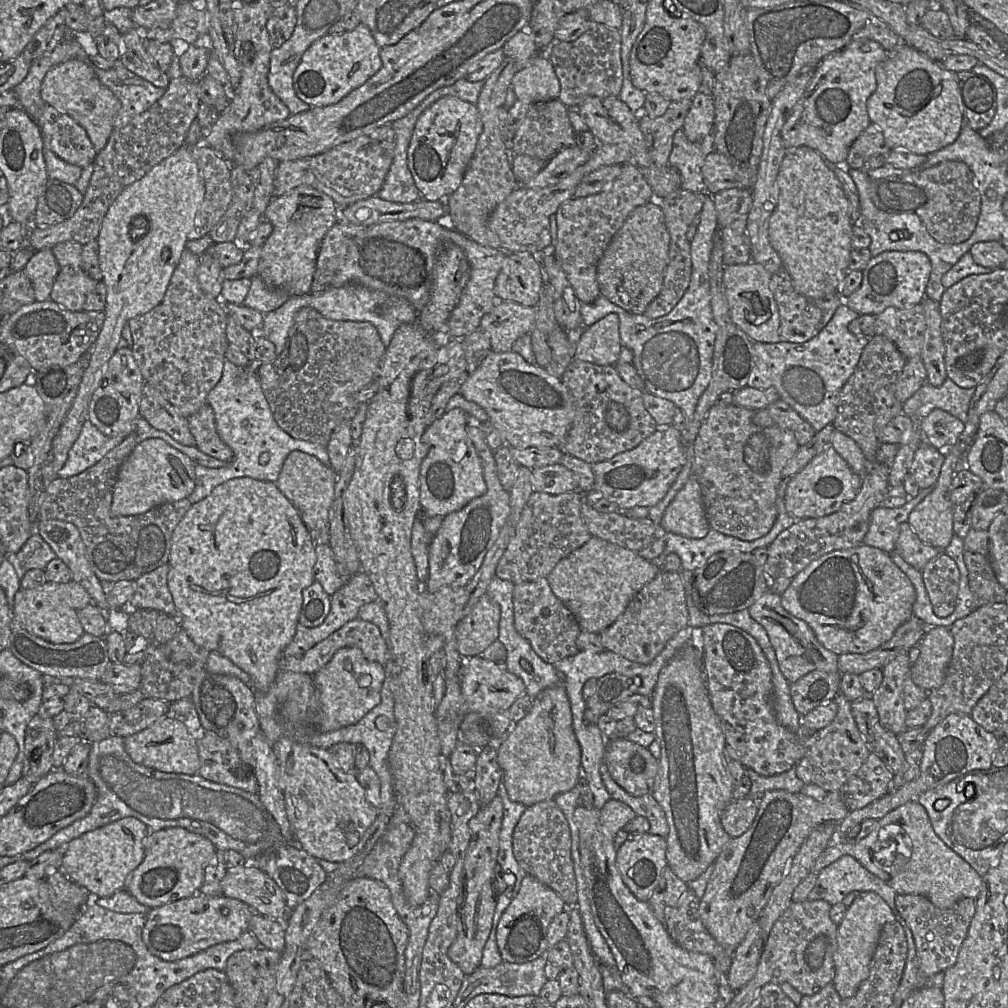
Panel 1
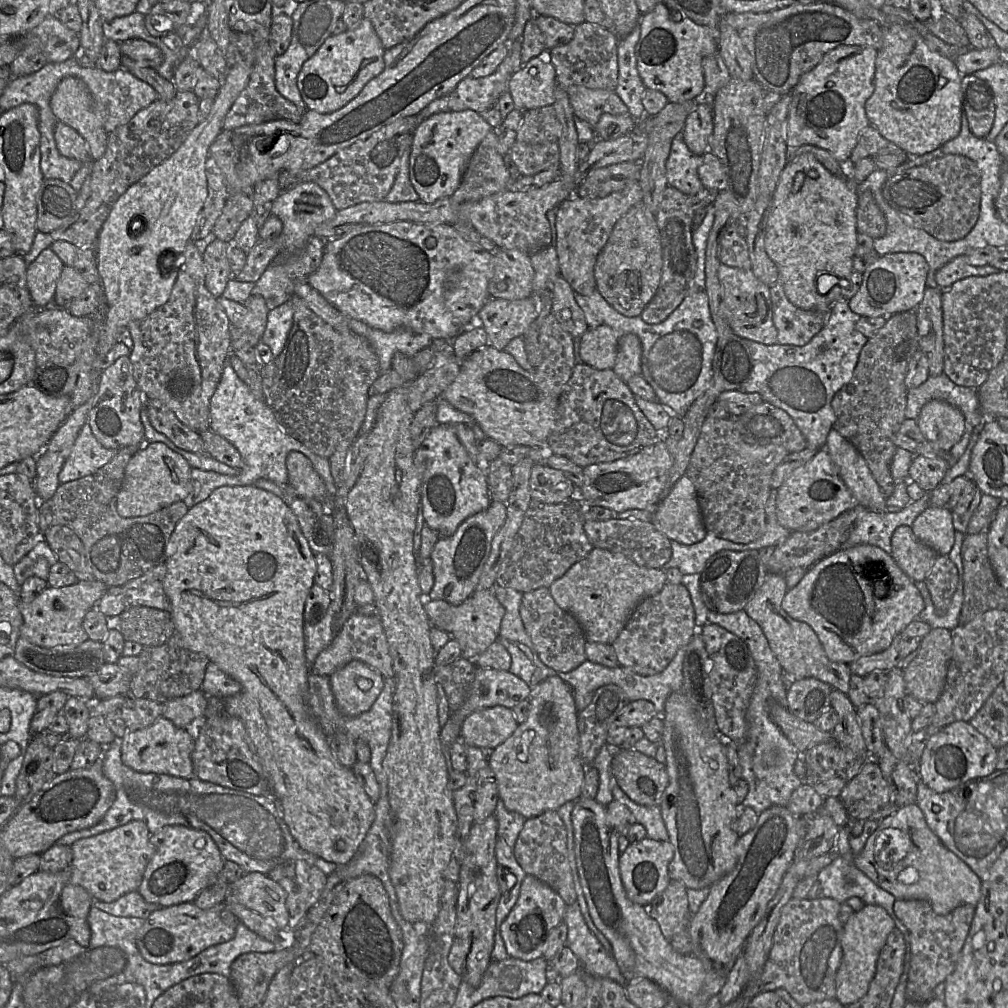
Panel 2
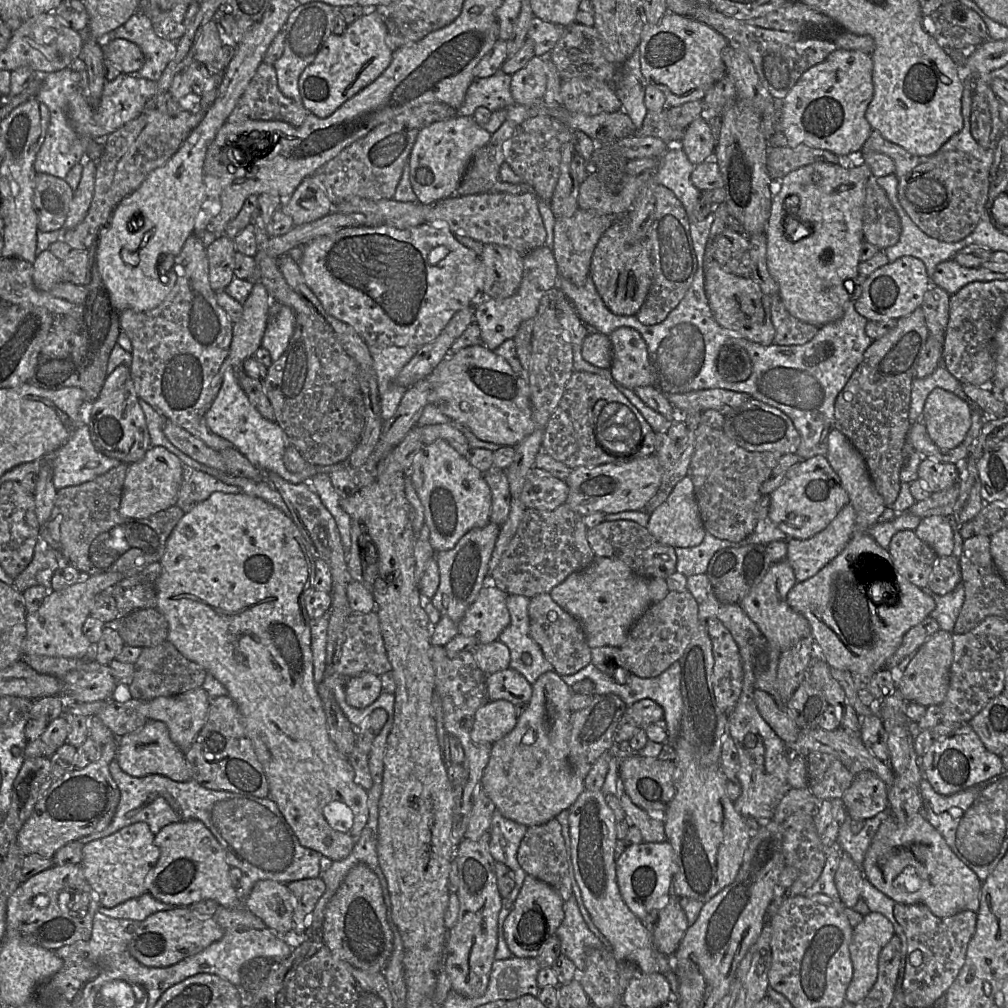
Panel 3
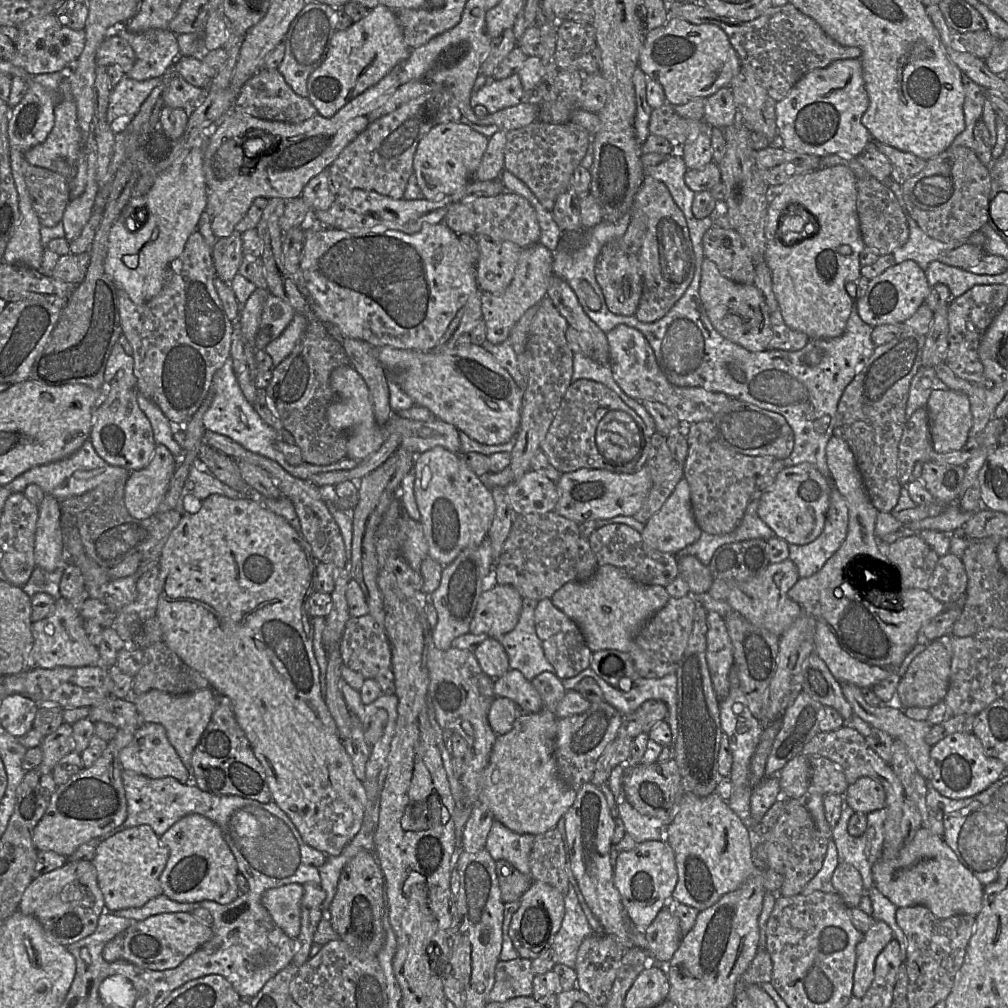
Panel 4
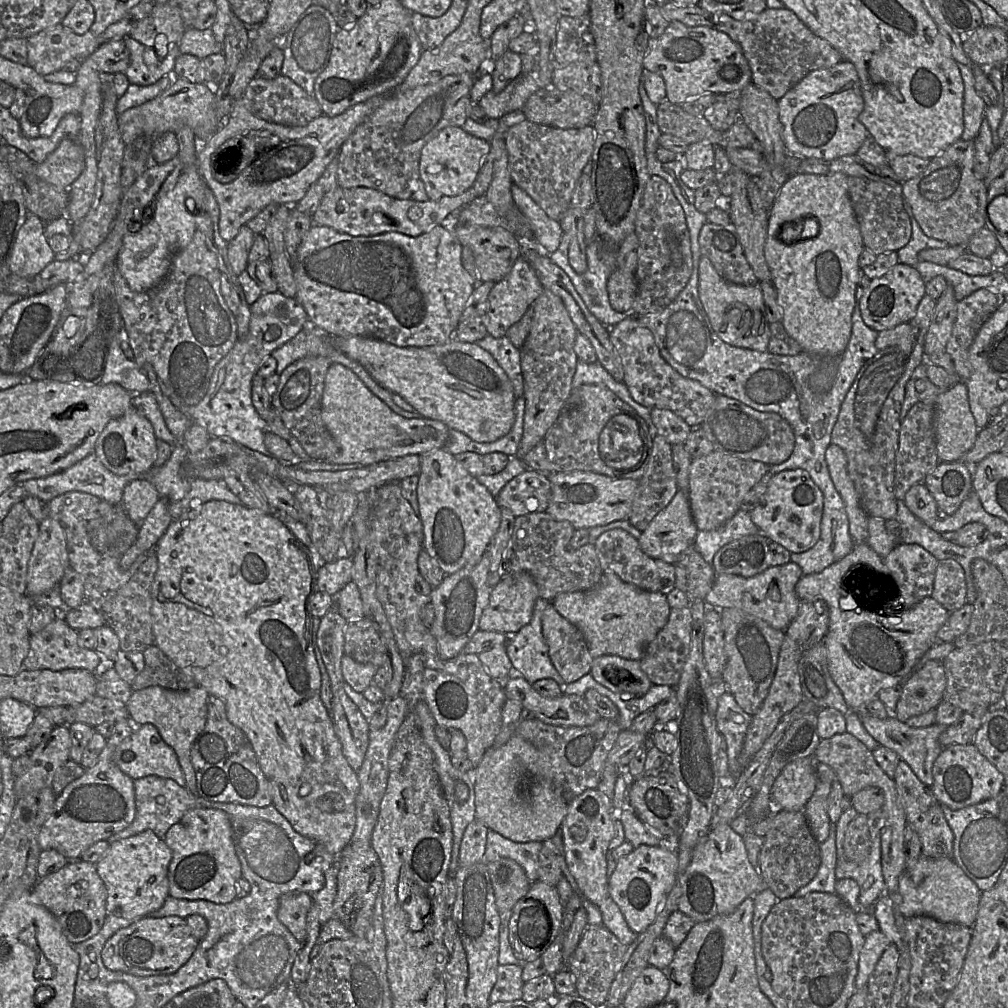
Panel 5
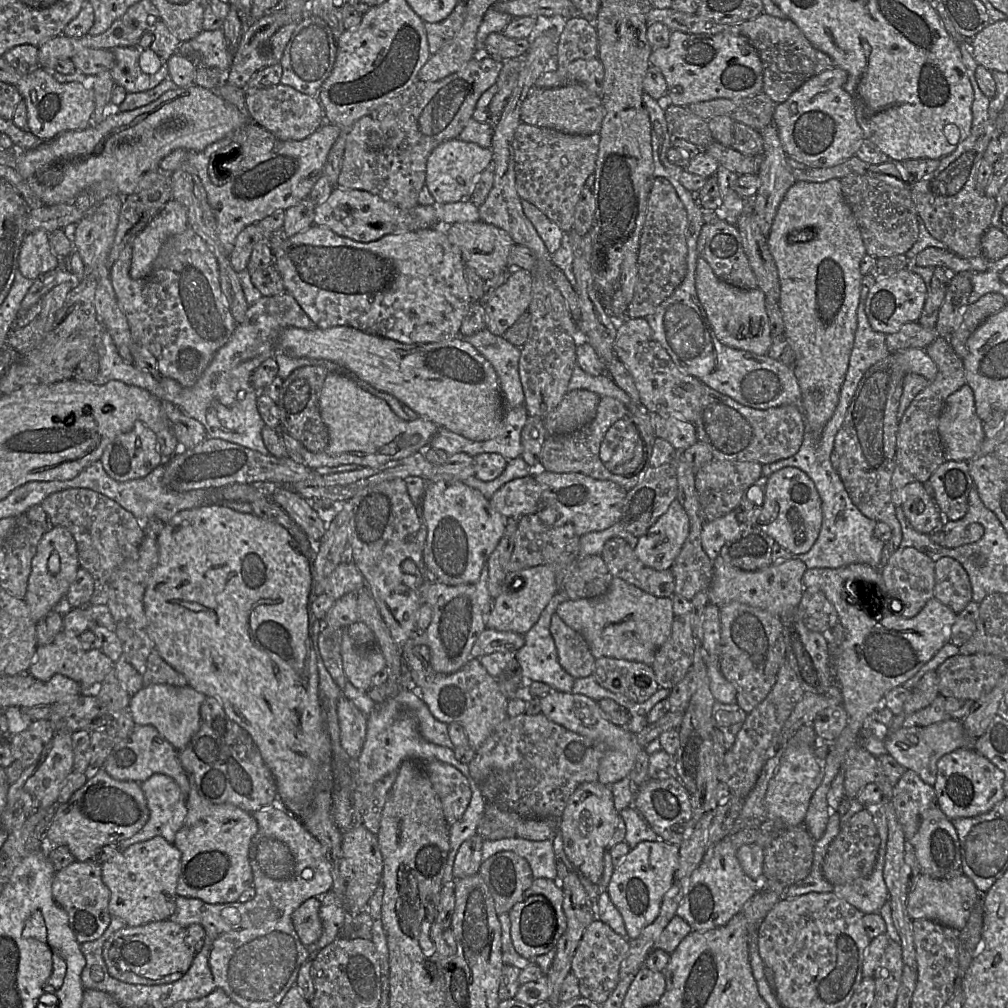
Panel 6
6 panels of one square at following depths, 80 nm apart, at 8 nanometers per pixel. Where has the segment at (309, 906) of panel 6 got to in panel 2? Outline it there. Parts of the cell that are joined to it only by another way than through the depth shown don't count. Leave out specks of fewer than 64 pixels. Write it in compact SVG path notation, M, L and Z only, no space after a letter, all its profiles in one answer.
M260 872L245 873L229 885L229 894L246 908L270 920L278 930L288 925L286 893L268 875Z

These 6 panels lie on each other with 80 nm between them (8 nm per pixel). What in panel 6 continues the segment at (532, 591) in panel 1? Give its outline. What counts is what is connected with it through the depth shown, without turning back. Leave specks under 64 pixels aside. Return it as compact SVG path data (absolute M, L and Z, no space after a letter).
M557 613L551 617L550 632L563 669L575 679L590 676L595 658L582 635L569 627Z

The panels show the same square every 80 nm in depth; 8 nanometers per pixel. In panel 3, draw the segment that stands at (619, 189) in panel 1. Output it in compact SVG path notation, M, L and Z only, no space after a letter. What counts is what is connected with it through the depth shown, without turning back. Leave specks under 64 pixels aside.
M579 208L570 217L560 217L555 219L553 254L556 259L559 277L567 279L576 286L583 286L586 283L588 277L590 276L590 267L594 251L605 231L612 226L618 217L626 216L598 214L594 211L582 210Z

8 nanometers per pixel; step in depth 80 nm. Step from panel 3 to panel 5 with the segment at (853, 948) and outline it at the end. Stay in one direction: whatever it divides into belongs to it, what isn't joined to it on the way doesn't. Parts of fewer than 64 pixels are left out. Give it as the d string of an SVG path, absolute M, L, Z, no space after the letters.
M881 930L871 932L865 936L865 943L860 951L858 972L855 978L856 990L866 987L876 964L890 943L890 940Z

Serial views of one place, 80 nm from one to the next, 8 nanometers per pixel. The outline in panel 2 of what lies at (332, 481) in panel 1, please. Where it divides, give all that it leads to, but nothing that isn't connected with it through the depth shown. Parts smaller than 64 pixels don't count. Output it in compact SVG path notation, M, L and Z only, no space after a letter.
M293 450L287 455L286 466L287 484L297 495L320 502L326 501L326 485L307 456L300 451Z

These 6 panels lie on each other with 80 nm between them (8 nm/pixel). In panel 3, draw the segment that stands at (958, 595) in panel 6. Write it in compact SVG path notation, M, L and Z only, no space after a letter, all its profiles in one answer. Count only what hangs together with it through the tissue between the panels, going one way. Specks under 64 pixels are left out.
M953 555L939 557L929 577L929 589L936 595L944 596L952 592L960 582L962 574L959 559Z

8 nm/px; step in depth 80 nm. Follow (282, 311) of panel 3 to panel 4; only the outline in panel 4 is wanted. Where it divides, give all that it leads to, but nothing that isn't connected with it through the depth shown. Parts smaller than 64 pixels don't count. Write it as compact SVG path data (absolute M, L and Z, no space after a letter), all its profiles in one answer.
M296 314L282 334L265 347L264 350L272 357L274 367L293 351L304 335L307 325L307 318L302 314Z

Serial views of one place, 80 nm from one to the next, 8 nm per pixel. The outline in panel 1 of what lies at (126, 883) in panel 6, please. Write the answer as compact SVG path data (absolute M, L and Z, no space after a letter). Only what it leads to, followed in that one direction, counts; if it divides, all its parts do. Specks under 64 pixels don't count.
M126 817L86 832L71 840L63 849L61 870L74 883L85 887L91 895L105 898L125 889L128 877L141 864L145 857L144 840L150 830L135 817Z

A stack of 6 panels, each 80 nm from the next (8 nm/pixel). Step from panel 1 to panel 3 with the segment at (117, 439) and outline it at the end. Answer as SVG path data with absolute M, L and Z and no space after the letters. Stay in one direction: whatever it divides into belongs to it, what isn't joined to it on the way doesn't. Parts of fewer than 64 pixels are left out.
M88 423L78 428L62 447L45 457L53 465L53 484L57 490L91 481L121 463L95 448Z

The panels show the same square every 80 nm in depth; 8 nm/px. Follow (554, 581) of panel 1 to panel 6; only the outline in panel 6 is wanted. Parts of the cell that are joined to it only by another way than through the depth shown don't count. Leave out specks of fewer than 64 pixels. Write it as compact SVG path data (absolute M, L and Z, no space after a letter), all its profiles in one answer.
M613 577L607 591L597 597L568 599L556 609L558 616L587 642L595 659L611 657L651 666L657 650L668 639L674 619L671 597L656 597Z

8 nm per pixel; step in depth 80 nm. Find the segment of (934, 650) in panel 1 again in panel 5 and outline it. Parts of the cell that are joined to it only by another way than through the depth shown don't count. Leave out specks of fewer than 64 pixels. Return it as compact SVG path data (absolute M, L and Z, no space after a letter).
M927 661L903 684L895 716L905 722L913 715L935 709L943 700L946 683L943 661Z

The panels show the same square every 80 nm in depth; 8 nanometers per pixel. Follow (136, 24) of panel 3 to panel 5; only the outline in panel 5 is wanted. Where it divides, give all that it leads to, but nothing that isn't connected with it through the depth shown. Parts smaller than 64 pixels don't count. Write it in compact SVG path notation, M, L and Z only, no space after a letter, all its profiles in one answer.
M128 36L123 40L130 55L129 67L124 73L130 84L149 86L172 73L175 60L180 55L177 43L168 43L165 57L158 58L158 63L155 65L147 65L144 53L149 48Z

